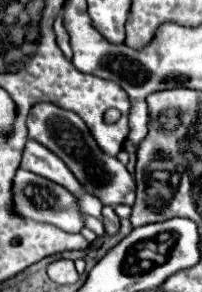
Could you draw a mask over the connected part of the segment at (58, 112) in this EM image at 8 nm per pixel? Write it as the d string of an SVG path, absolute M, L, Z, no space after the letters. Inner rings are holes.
M38 102L28 112L28 138L44 144L58 158L62 158L64 164L74 172L78 182L84 186L84 190L98 196L102 200L102 204L108 204L108 206L128 204L128 206L132 206L134 190L136 190L134 178L130 176L130 172L126 170L126 166L118 158L112 158L112 156L100 152L90 130L78 118L78 114L64 110L60 106L48 104L48 102Z

